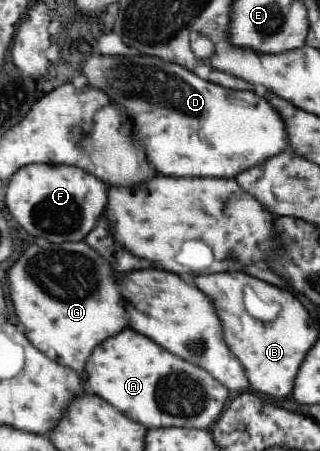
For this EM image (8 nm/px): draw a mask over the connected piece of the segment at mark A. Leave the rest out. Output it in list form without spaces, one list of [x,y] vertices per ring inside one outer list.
[[[121,331],[99,343],[85,363],[85,375],[97,397],[145,427],[208,429],[233,396],[200,367],[163,351],[135,331]]]

